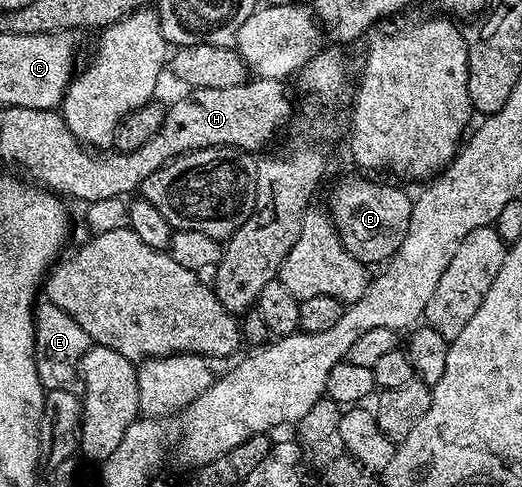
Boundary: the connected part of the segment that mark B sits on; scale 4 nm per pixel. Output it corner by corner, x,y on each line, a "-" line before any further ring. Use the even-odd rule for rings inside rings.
345,179
337,187
331,218
351,257
366,265
384,264
396,255
411,225
413,199
401,187
383,187
369,179

